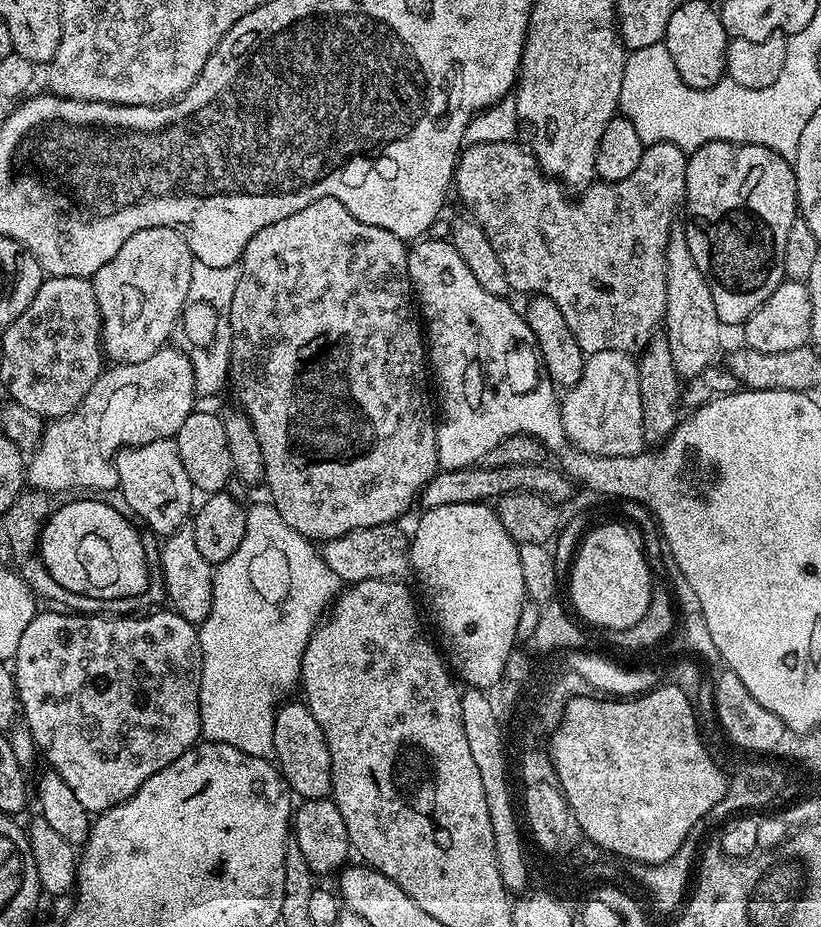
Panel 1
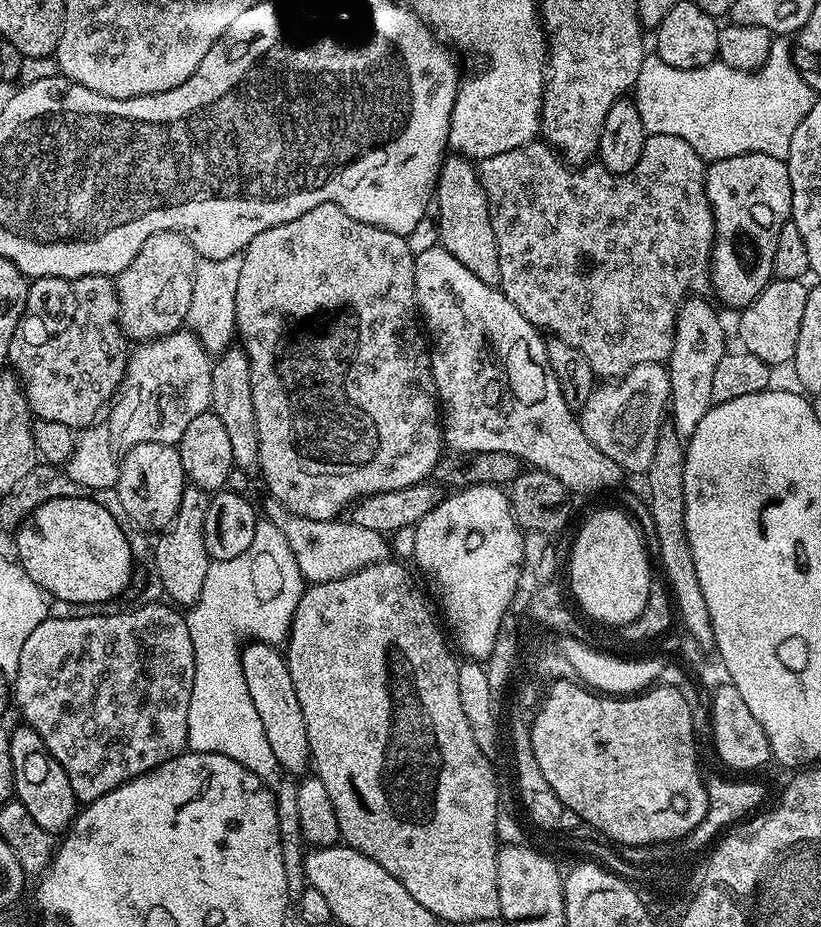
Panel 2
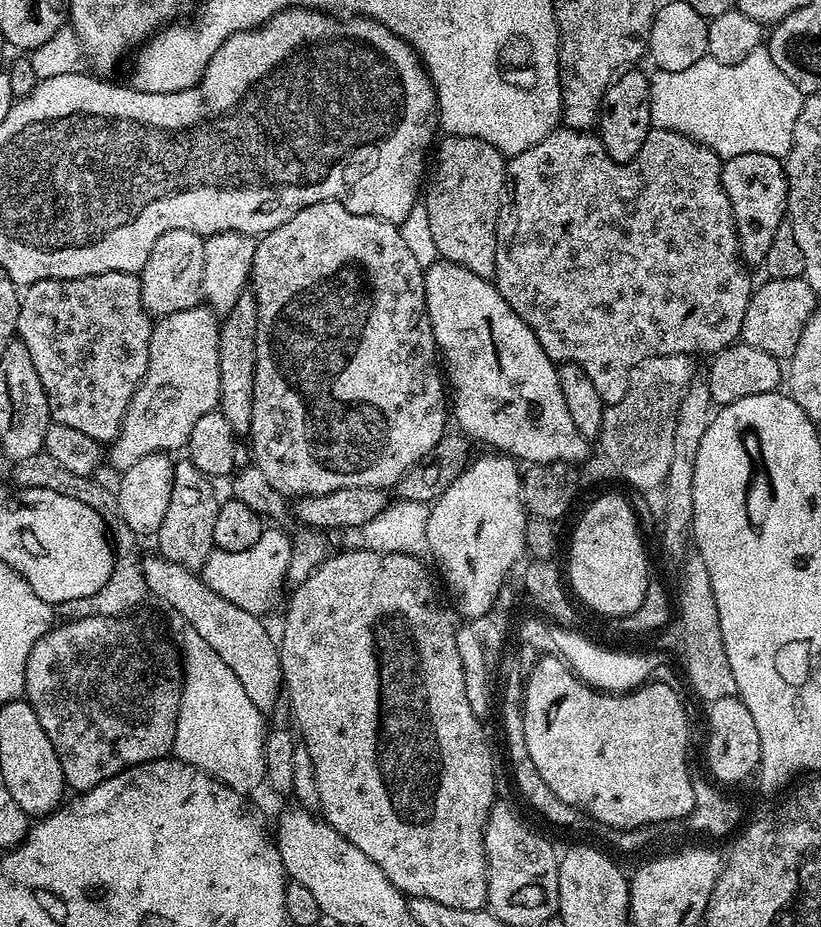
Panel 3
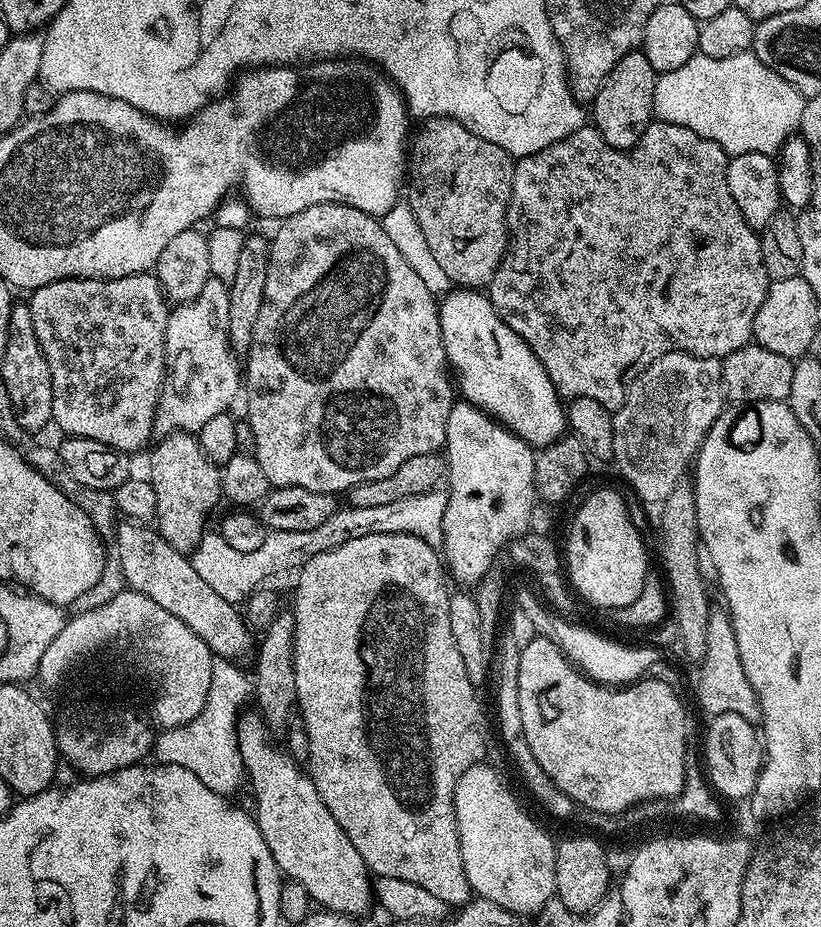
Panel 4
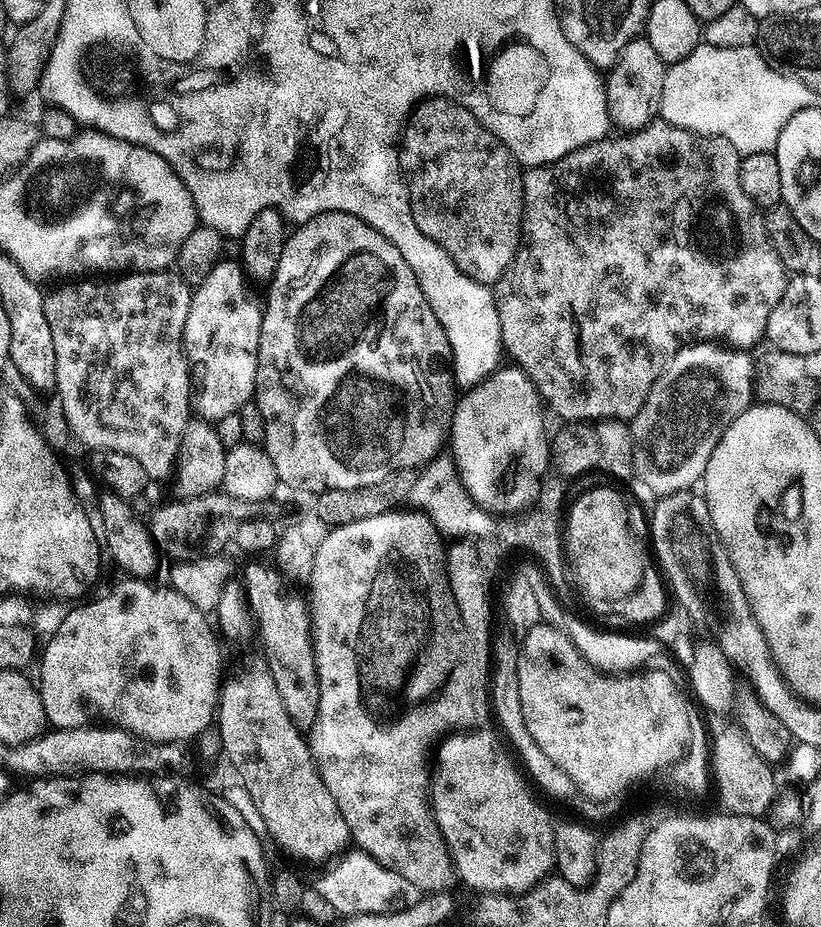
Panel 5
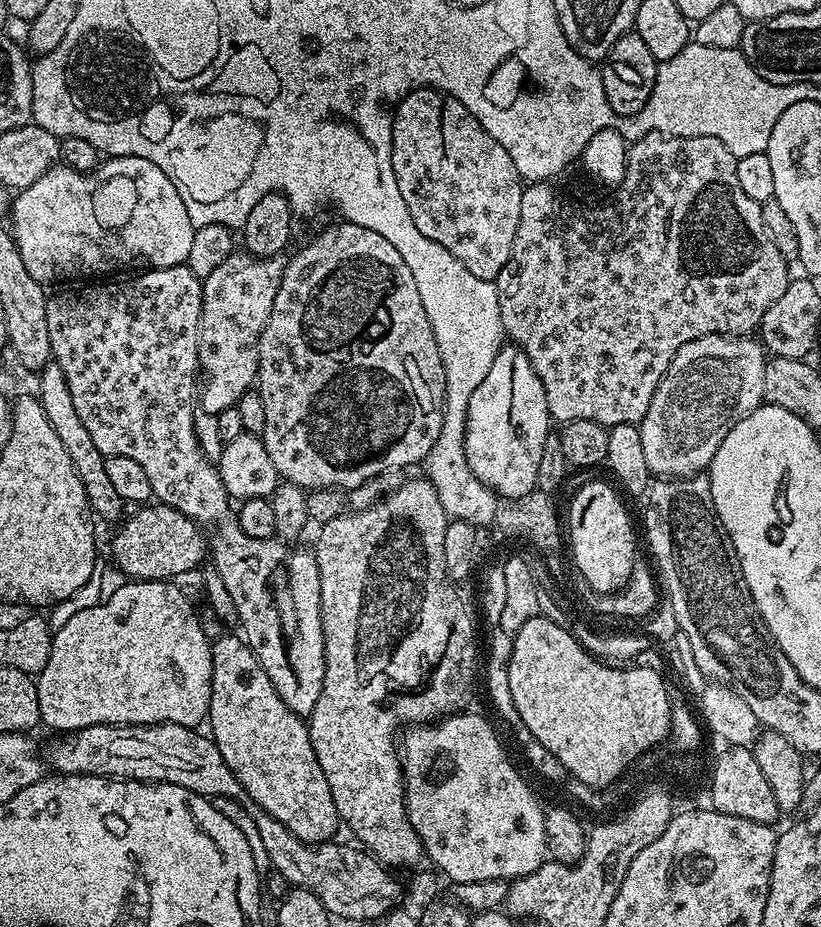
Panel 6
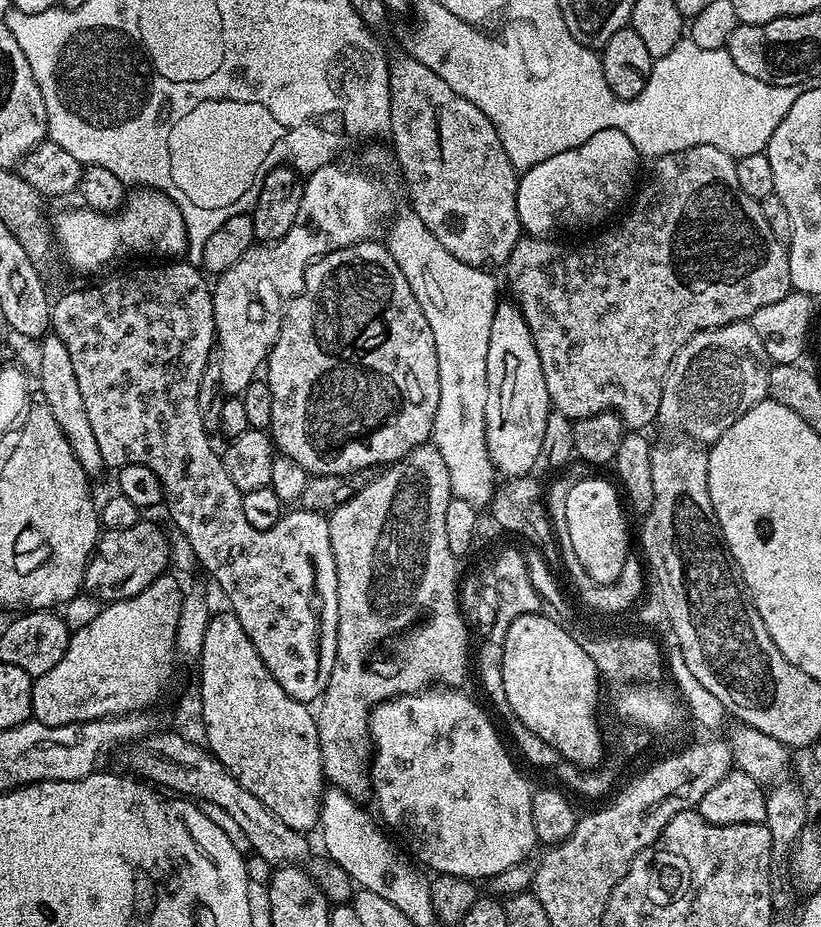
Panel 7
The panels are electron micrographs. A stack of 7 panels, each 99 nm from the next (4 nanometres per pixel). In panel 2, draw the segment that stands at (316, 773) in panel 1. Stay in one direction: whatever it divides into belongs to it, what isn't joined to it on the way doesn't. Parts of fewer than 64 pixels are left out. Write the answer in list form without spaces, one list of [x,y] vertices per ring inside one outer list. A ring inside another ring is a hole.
[[[248,642],[240,653],[240,665],[250,702],[254,702],[254,710],[258,710],[262,730],[266,730],[266,742],[270,742],[270,750],[274,750],[277,765],[285,768],[289,777],[303,777],[309,771],[312,751],[306,738],[306,718],[302,718],[298,694],[294,694],[294,682],[290,682],[285,653],[272,644]]]

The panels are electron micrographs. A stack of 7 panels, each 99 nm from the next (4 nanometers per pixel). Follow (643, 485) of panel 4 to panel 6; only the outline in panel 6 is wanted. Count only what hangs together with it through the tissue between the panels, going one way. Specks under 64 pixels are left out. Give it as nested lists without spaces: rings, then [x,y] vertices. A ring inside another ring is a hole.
[[[703,336],[694,342],[686,342],[674,354],[654,398],[650,398],[650,410],[639,422],[642,434],[642,451],[649,473],[656,478],[679,478],[703,473],[711,465],[722,438],[742,418],[746,418],[764,399],[764,366],[766,349],[759,339],[748,336]]]

